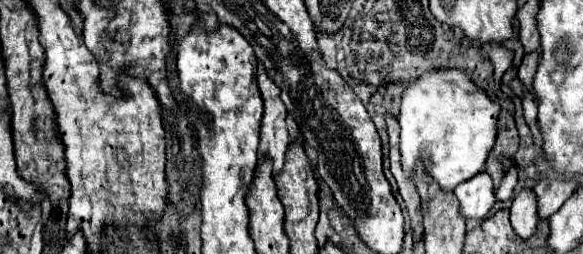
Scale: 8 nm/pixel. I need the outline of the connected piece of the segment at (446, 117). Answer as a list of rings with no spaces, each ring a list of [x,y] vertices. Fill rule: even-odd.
[[[457,68],[431,70],[411,82],[401,96],[401,156],[403,168],[413,174],[413,166],[421,158],[429,172],[445,192],[453,190],[465,218],[485,218],[495,204],[493,180],[483,170],[485,160],[497,138],[499,102],[483,88],[471,82],[469,74]],[[483,170],[483,172],[481,172]],[[469,178],[469,180],[467,180]]]

